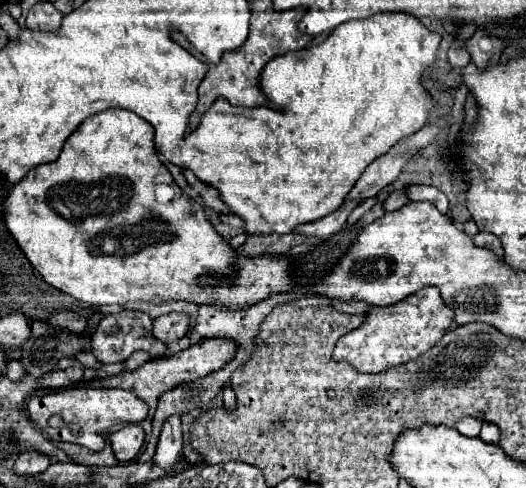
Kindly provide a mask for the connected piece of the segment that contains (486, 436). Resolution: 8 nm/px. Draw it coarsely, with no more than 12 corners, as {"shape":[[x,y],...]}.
{"shape":[[482,425],[480,439],[498,445],[498,427]]}

